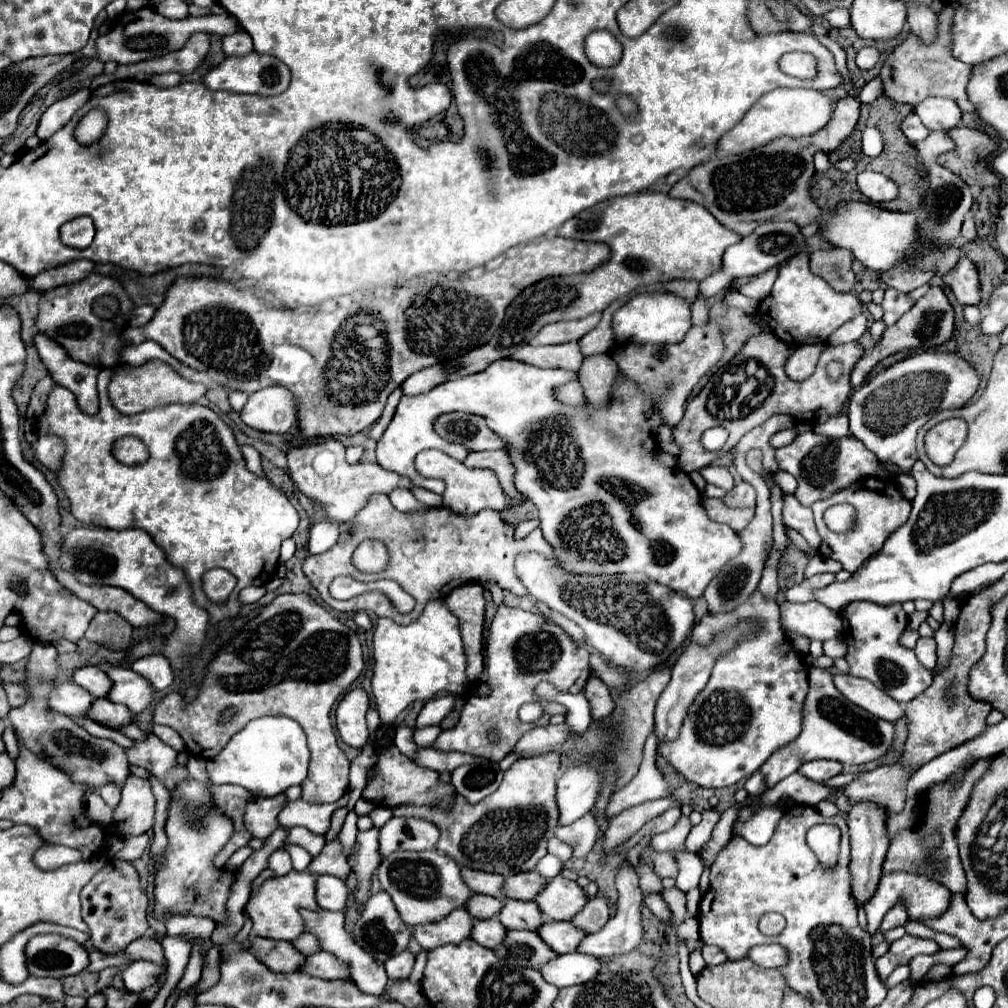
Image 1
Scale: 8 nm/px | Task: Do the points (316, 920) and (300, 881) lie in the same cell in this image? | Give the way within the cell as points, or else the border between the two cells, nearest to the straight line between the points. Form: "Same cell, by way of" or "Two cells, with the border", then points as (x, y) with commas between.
Two cells, with the border (306, 932), (306, 923), (304, 922), (303, 916), (301, 915), (301, 911), (320, 910)

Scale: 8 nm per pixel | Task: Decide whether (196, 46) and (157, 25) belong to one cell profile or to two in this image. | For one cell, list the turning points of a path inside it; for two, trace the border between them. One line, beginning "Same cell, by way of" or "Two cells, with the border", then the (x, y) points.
Two cells, with the border (118, 64), (135, 64), (162, 57), (163, 55), (181, 50), (193, 33), (208, 32), (210, 34)

